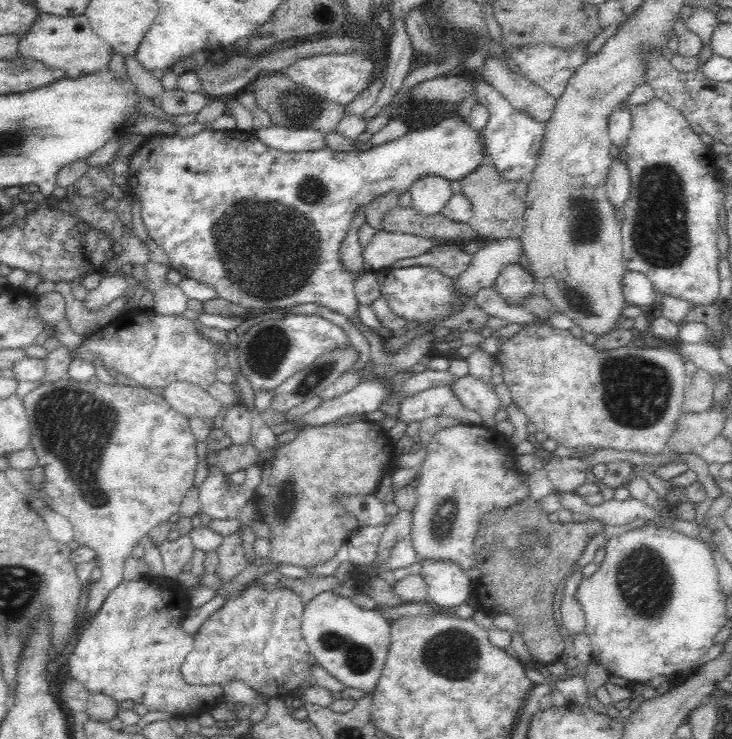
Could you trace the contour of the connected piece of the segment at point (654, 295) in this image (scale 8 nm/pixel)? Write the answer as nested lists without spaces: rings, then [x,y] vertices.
[[[625,270],[621,285],[626,304],[650,306],[657,310],[660,294],[645,274]]]

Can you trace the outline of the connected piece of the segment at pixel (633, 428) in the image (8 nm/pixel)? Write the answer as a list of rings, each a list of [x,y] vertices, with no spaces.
[[[550,324],[532,325],[524,327],[519,332],[510,337],[497,352],[497,358],[503,370],[504,384],[512,393],[513,404],[516,405],[528,418],[528,422],[536,425],[537,431],[542,431],[550,439],[554,439],[558,445],[570,449],[592,448],[595,451],[604,449],[614,449],[616,451],[636,451],[637,453],[648,455],[668,454],[667,444],[673,433],[677,430],[676,422],[683,414],[683,396],[685,387],[688,384],[689,376],[684,367],[684,358],[676,348],[669,343],[660,347],[636,347],[630,344],[614,348],[612,350],[598,350],[594,345],[586,343],[582,338],[575,338],[570,331],[557,329]]]

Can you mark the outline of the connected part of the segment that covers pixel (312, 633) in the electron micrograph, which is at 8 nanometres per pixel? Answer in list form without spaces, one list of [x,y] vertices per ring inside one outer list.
[[[332,591],[312,598],[305,605],[301,620],[301,633],[309,653],[318,664],[345,687],[358,688],[364,693],[374,690],[384,670],[390,646],[391,625],[377,609],[362,609]]]

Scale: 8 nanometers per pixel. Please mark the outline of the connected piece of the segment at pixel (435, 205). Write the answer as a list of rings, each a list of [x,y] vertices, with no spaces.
[[[433,174],[416,178],[409,189],[412,197],[411,207],[424,216],[440,213],[453,195],[450,183],[447,178]]]

